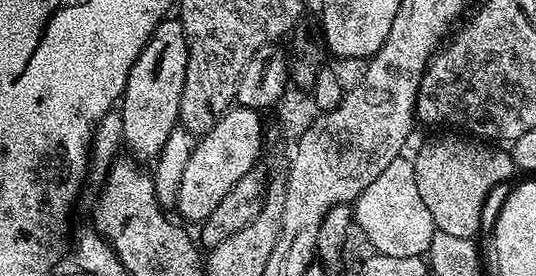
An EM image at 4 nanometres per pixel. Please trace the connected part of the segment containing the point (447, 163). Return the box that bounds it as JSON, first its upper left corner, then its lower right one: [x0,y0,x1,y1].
[413,133,516,238]

